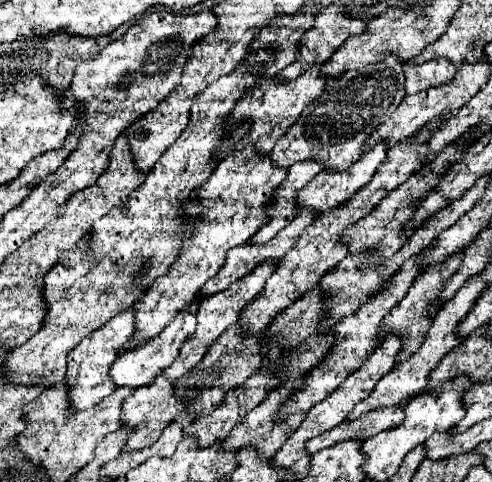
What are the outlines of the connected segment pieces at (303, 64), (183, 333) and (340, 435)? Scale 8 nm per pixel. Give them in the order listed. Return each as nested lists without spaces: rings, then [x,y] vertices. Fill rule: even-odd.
[[[332,4],[332,6],[324,8],[324,10],[316,16],[314,26],[312,26],[312,28],[302,36],[302,40],[298,42],[298,58],[296,58],[296,62],[290,64],[290,66],[286,66],[284,70],[280,70],[278,76],[276,76],[278,80],[292,80],[292,78],[298,78],[298,76],[304,74],[310,66],[326,62],[350,36],[360,34],[360,32],[366,28],[366,22],[364,22],[362,18],[350,18],[350,16],[346,16],[342,10],[344,10],[344,6]]]
[[[194,300],[186,310],[178,312],[178,316],[150,342],[142,344],[142,348],[136,348],[136,350],[130,350],[122,356],[118,356],[118,360],[114,360],[112,368],[110,368],[110,378],[114,380],[114,386],[116,388],[142,388],[142,386],[150,386],[154,382],[154,378],[158,376],[158,372],[162,374],[178,356],[180,352],[180,346],[184,344],[186,336],[190,336],[190,332],[194,332],[194,308],[198,308],[200,300]]]
[[[378,408],[374,412],[368,412],[362,416],[362,420],[354,420],[354,424],[342,422],[338,428],[332,428],[330,432],[324,432],[322,436],[316,436],[306,444],[308,454],[316,454],[322,448],[330,448],[342,440],[368,440],[384,430],[396,428],[404,420],[404,408]]]

